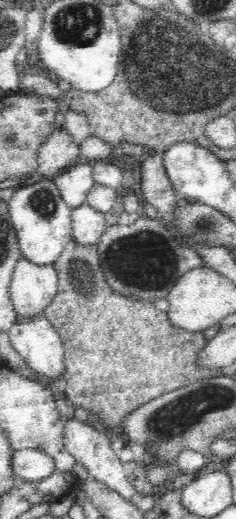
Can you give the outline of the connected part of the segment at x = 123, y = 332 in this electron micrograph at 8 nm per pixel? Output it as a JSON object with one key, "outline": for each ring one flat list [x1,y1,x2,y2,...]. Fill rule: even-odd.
{"outline":[[72,238,53,263,58,272,58,293,44,314,58,332,64,348,65,396,74,406,86,409,95,425,107,430,121,423,141,405,155,397,190,385,194,380,208,381,216,377,216,369,198,366,198,351,204,341,203,331,189,332,174,327,167,313,156,308,153,301,144,302,114,292,105,278,98,244,82,246]]}

